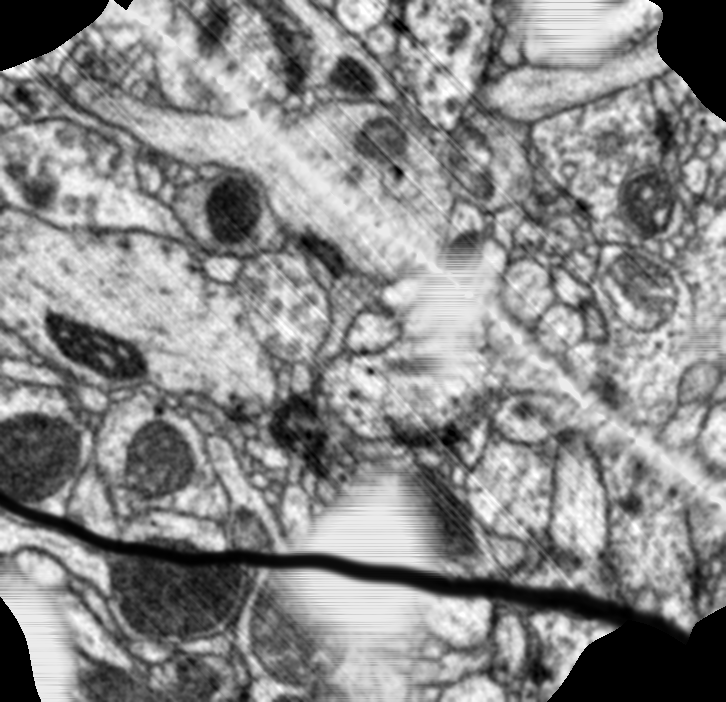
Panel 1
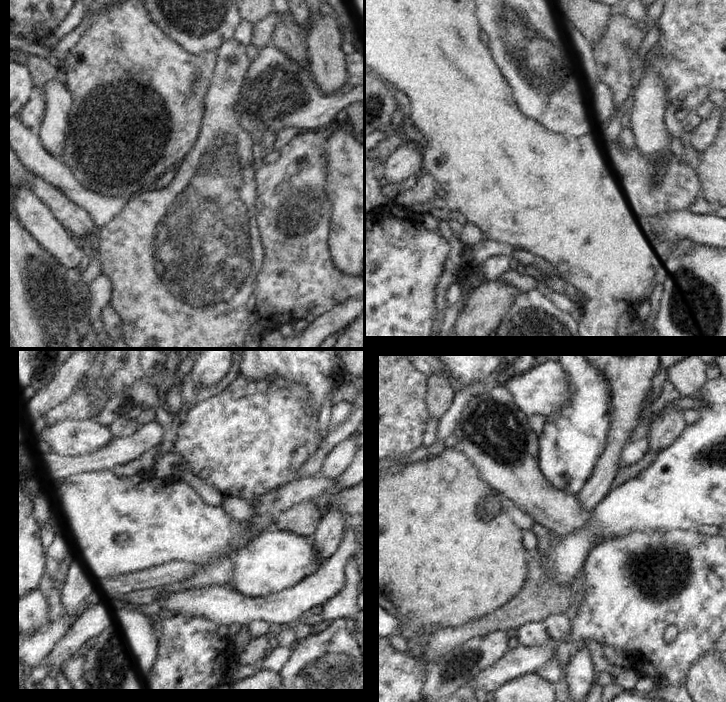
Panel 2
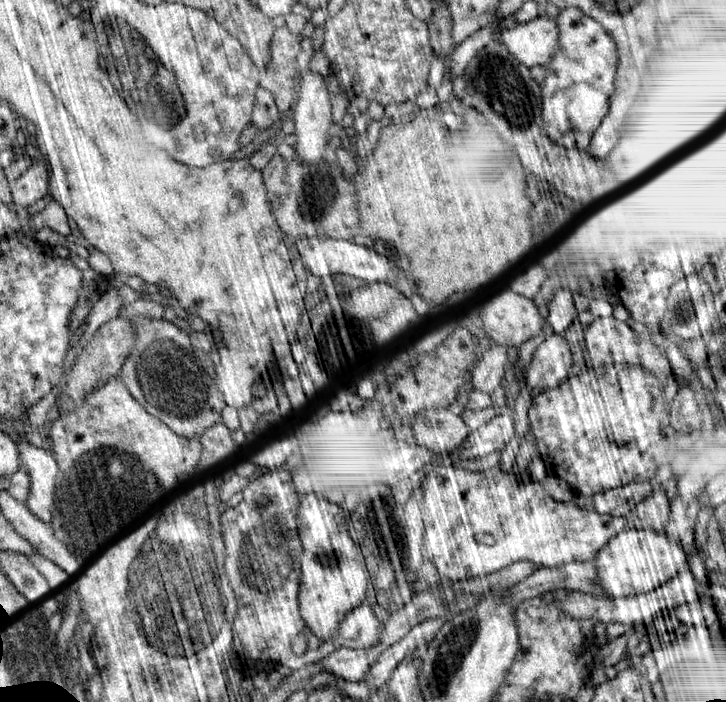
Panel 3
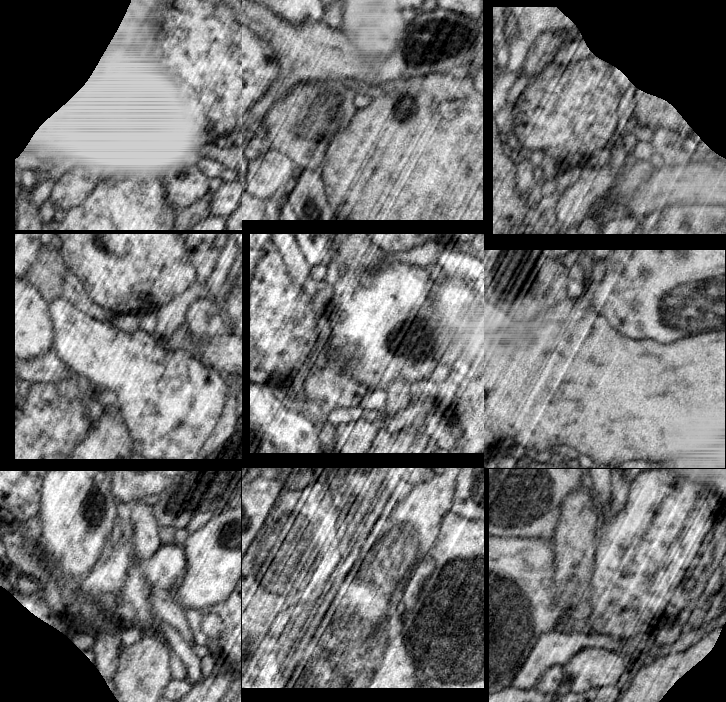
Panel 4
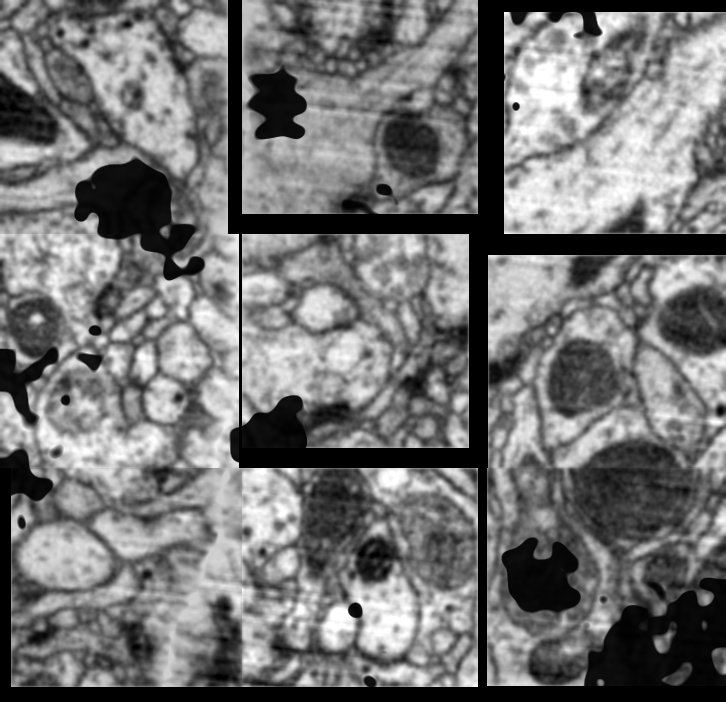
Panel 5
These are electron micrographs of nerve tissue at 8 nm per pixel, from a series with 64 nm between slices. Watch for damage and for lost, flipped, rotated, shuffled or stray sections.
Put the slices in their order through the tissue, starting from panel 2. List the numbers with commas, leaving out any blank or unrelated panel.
2, 3, 4, 5, 1

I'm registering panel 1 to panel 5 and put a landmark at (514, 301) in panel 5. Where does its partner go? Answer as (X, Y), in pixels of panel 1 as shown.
(194, 356)

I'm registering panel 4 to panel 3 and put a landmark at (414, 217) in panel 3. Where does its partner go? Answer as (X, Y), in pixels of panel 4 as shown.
(433, 195)

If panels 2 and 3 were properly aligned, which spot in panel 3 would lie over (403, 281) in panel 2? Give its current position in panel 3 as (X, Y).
(34, 309)

